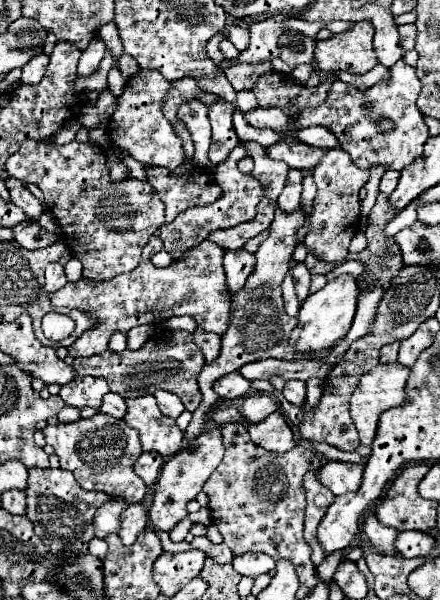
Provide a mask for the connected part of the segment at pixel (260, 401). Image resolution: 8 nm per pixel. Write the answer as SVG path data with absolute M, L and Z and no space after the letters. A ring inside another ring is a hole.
M253 395L253 397L245 397L241 413L243 413L245 423L259 423L267 415L275 413L277 409L279 409L277 397L273 397L273 395Z

